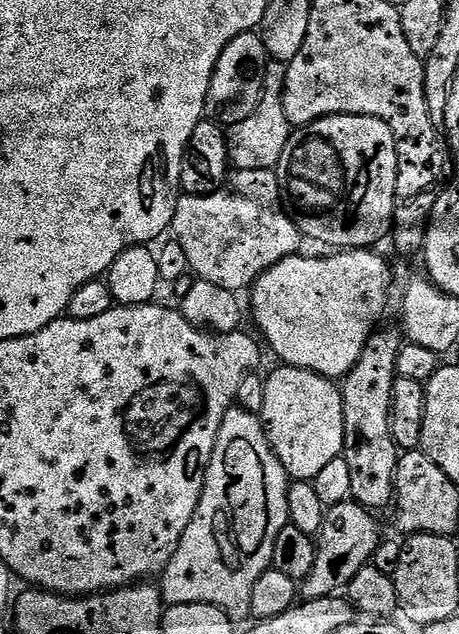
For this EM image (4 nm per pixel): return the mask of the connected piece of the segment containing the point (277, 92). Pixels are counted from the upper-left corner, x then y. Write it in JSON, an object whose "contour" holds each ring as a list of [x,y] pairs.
{"contour":[[[269,61],[264,81],[264,95],[258,108],[254,108],[254,112],[250,112],[246,120],[238,120],[238,124],[227,127],[228,160],[236,170],[276,170],[283,163],[286,144],[294,133],[290,120],[286,120],[284,107],[287,71],[285,63]]]}

